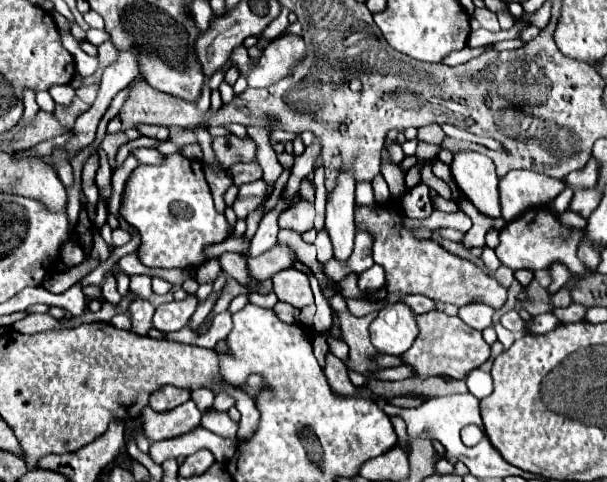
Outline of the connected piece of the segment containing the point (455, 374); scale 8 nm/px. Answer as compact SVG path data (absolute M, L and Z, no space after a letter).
M433 310L417 316L417 322L419 322L419 336L413 342L413 346L401 356L405 364L415 368L417 378L449 376L455 380L463 380L467 372L479 368L489 358L489 344L483 340L481 332L467 326L461 318L453 318L447 316L445 312Z

